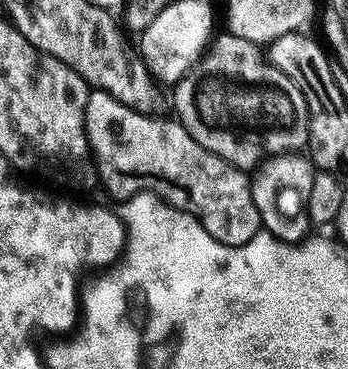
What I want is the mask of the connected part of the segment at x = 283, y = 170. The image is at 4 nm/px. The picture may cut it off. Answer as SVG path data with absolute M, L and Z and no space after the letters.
M291 152L267 157L252 174L252 200L260 212L262 230L276 236L281 242L301 243L312 230L310 218L306 215L306 205L308 195L312 192L316 167L304 155L302 152Z

